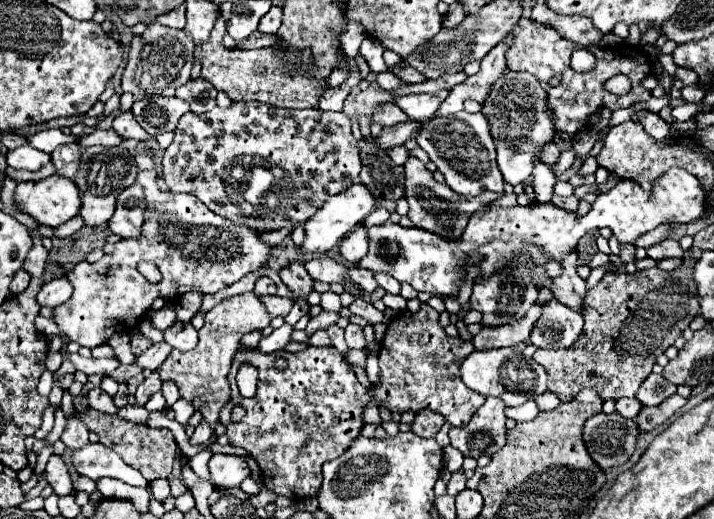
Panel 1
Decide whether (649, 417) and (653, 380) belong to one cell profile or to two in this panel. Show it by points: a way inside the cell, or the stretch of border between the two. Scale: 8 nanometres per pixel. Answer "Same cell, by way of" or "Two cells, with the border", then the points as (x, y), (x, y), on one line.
Two cells, with the border (644, 407), (659, 406), (661, 402), (668, 400), (671, 396), (674, 396), (677, 393)

